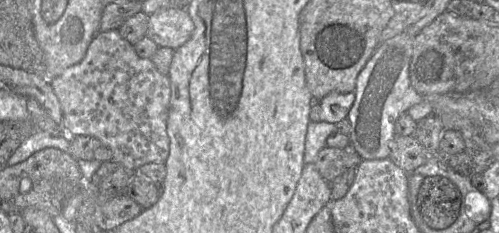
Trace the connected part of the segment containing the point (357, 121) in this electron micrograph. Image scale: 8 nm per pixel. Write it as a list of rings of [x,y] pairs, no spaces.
[[[402,32],[378,45],[373,55],[367,61],[358,75],[355,88],[355,101],[346,119],[349,120],[351,131],[349,143],[362,160],[377,160],[390,157],[391,143],[394,140],[395,123],[402,113],[425,99],[411,85],[409,76],[410,61],[413,52],[414,36]]]

